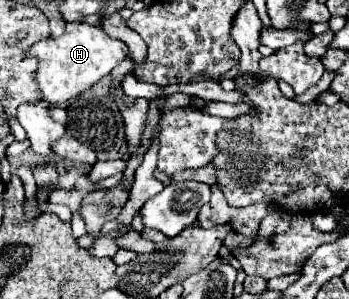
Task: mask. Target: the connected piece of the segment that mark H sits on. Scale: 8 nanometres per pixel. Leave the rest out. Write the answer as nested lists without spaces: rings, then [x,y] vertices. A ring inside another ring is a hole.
[[[72,21],[66,23],[62,37],[58,39],[48,37],[42,39],[40,43],[34,43],[28,49],[28,57],[38,59],[38,69],[34,73],[34,79],[38,83],[42,99],[52,105],[60,105],[64,101],[82,95],[98,79],[102,79],[118,63],[122,63],[126,59],[126,47],[124,43],[120,43],[120,39],[112,39],[100,25]]]

